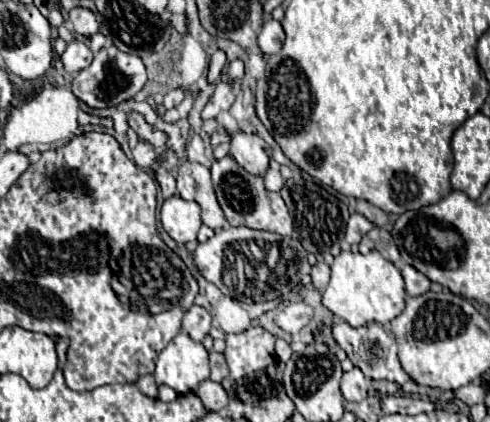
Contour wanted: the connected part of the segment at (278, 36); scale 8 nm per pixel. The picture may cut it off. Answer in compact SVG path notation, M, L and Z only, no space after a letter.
M267 19L259 33L259 49L263 51L263 55L279 53L283 47L283 41L285 41L285 31L281 23L275 19Z

